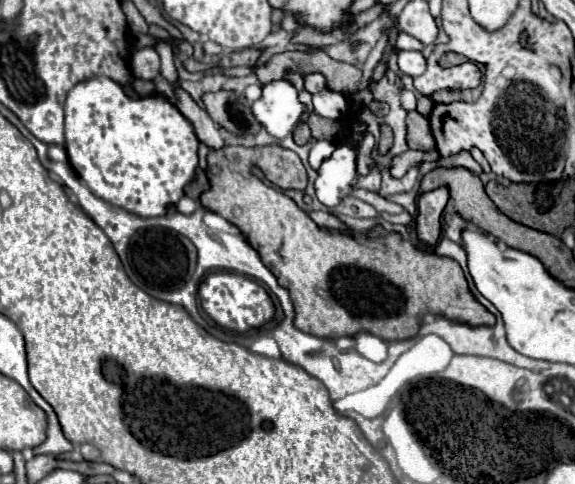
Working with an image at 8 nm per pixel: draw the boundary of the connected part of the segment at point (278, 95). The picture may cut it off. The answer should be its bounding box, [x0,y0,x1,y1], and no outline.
[252,79,304,139]

